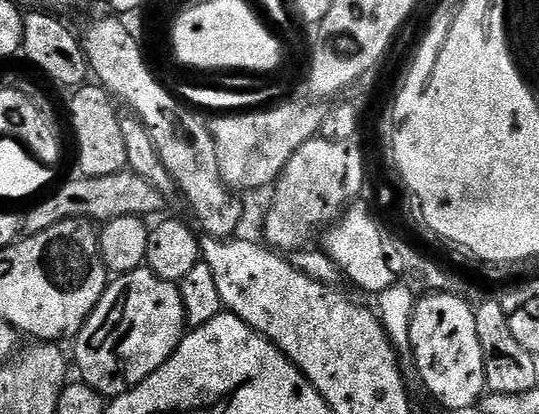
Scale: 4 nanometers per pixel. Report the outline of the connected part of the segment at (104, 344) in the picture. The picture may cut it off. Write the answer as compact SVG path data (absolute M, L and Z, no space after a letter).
M142 267L133 272L126 272L117 275L115 279L109 283L107 290L104 292L104 296L98 302L98 306L90 315L88 320L82 326L79 336L75 337L74 344L76 344L76 360L74 356L74 364L80 367L79 379L83 383L90 385L93 390L99 392L101 396L105 398L115 398L126 394L132 388L136 388L146 378L150 378L150 374L154 374L169 360L169 358L176 353L176 348L179 346L180 341L184 339L186 335L186 310L184 309L184 303L182 302L182 294L179 287L171 280L163 280L158 278L158 274L154 274L149 268Z

